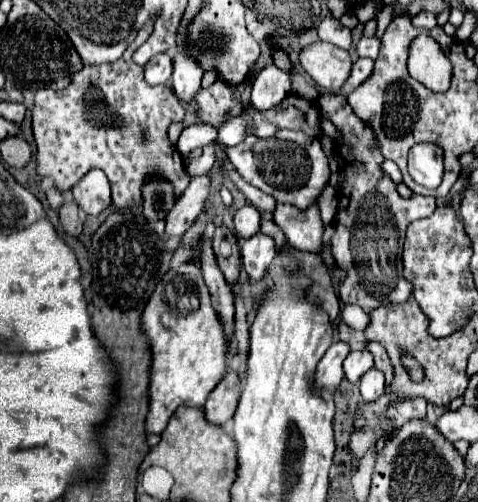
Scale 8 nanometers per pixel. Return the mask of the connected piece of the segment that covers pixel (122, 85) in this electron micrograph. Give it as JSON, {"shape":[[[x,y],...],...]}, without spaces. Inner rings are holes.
{"shape":[[[153,20],[139,30],[139,36],[117,62],[83,66],[73,74],[65,90],[39,88],[35,92],[31,114],[37,146],[37,174],[41,178],[51,178],[57,190],[71,190],[89,170],[99,168],[111,180],[115,210],[125,210],[141,206],[141,188],[149,178],[169,182],[175,198],[189,186],[183,160],[167,138],[167,128],[173,122],[181,122],[185,110],[169,86],[147,84],[143,68],[133,62],[135,50],[146,42],[151,30]],[[85,118],[99,124],[99,134],[105,124],[117,122],[117,138],[85,140]]]}

